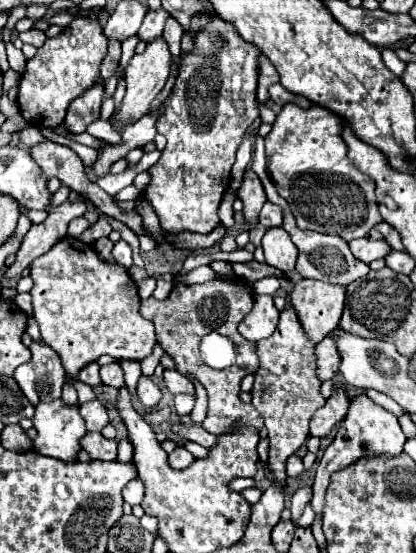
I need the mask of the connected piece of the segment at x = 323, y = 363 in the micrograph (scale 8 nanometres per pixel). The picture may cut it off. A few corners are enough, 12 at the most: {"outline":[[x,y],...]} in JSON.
{"outline":[[331,335],[315,347],[317,377],[333,379],[339,353]]}

